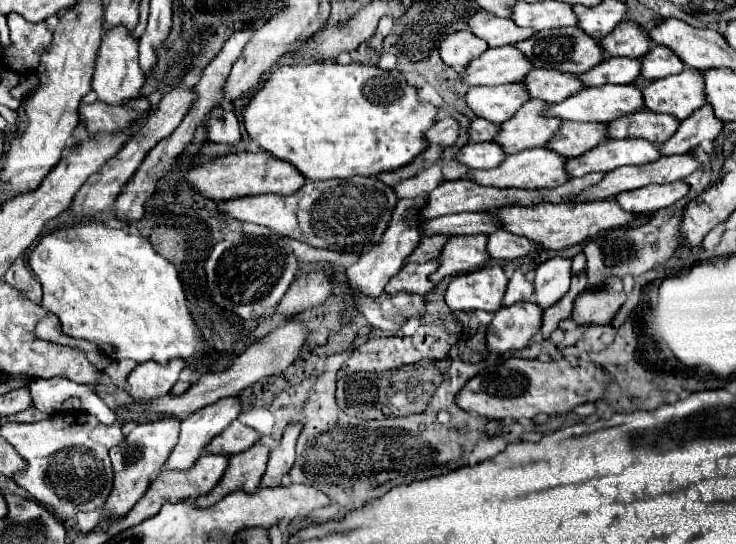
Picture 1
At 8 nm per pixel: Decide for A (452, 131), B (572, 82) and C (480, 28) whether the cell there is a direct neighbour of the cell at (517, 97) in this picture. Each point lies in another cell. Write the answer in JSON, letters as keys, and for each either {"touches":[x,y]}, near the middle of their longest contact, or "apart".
{"A":"apart","B":{"touches":[528,90]},"C":"apart"}

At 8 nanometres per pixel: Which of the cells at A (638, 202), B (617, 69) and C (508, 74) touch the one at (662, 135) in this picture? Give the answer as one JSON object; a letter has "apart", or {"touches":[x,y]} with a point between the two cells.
{"A":"apart","B":"apart","C":"apart"}

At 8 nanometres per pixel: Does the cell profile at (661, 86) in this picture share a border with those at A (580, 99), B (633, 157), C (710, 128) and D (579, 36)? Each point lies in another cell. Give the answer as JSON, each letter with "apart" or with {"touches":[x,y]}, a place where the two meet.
{"A":{"touches":[643,99]},"B":"apart","C":{"touches":[693,112]},"D":"apart"}

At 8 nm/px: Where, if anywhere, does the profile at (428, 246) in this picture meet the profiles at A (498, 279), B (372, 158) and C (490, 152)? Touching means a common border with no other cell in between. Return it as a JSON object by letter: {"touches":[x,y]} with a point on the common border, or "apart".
{"A":"apart","B":"apart","C":"apart"}

